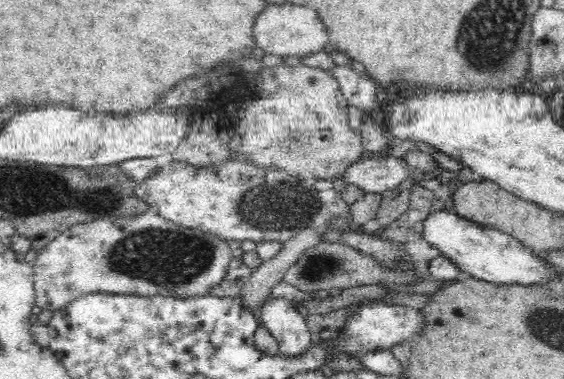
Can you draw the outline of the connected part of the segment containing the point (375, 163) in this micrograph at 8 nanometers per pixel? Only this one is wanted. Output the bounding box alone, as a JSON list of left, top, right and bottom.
[343,157,413,193]

